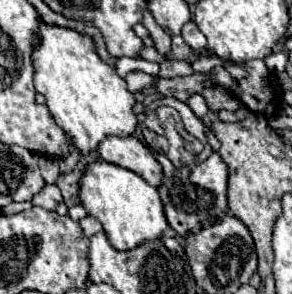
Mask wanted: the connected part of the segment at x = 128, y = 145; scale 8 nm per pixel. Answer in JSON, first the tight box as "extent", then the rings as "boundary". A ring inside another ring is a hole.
{"extent":[98,136,164,188],"boundary":[[[108,136],[100,144],[98,152],[104,162],[110,162],[110,164],[136,172],[150,186],[158,188],[162,184],[164,174],[162,174],[160,162],[152,156],[152,152],[136,136],[128,136],[128,138]]]}

